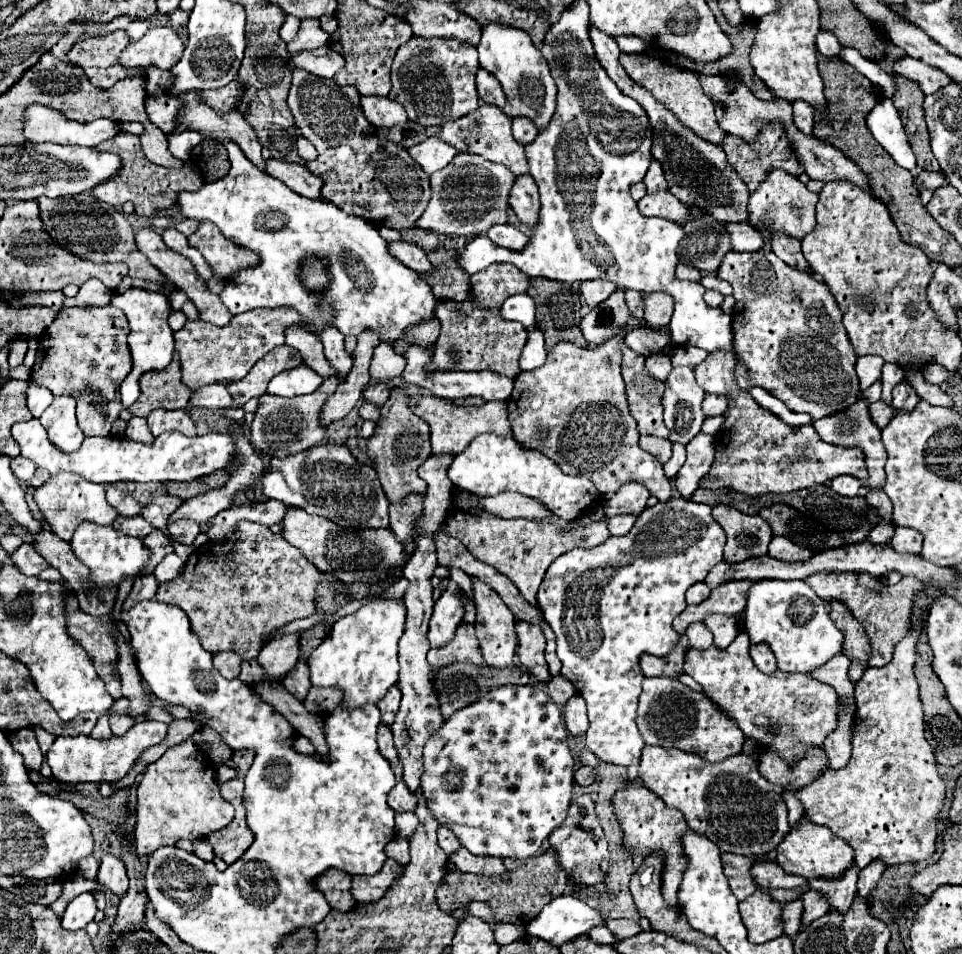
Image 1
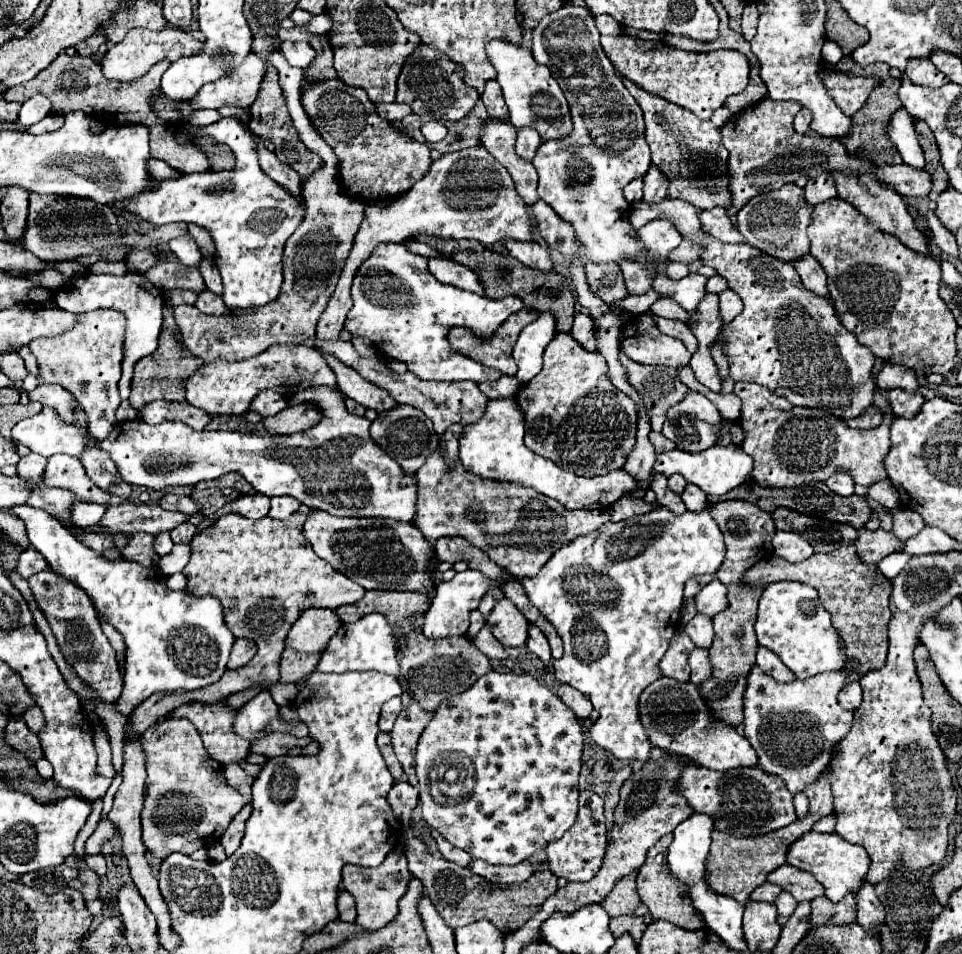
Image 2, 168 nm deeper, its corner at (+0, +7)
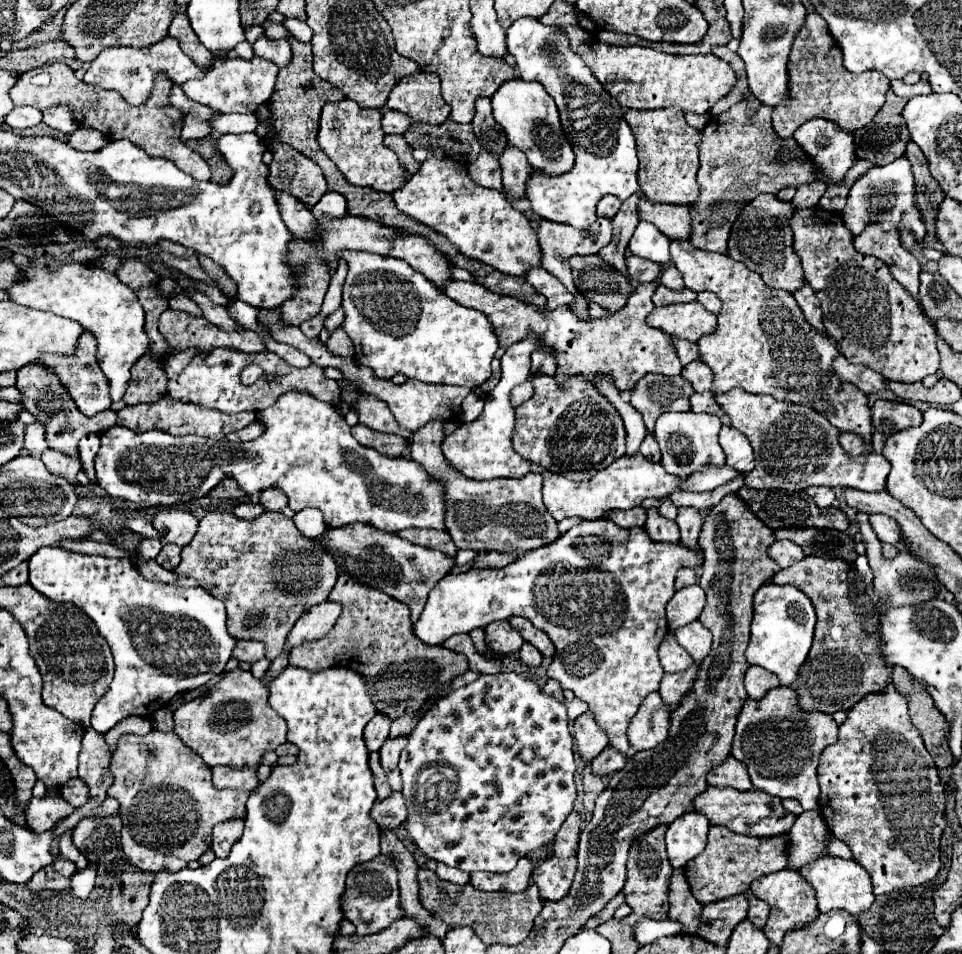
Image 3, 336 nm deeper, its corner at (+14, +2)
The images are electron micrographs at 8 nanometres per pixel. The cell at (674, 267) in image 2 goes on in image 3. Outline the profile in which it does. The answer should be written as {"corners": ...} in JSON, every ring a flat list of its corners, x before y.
{"corners":[[448,280,444,282,442,292,462,306,488,314,502,348,508,348,514,342,526,338,530,330,538,334,542,338,542,346,550,346,556,352,558,384,564,384,564,380,572,374,582,374,584,380,594,380,592,376,596,374,608,374,614,378,618,390,632,390,632,386,648,372,666,376,676,376,682,372,682,364,674,352,670,336,646,324,646,316,654,308,652,294,656,286,656,282,636,284,636,290,632,292,628,304,622,310,618,310,614,316,592,318,588,322,576,318,568,306,558,306,544,316,542,308,524,304,510,296,496,296,476,282]]}

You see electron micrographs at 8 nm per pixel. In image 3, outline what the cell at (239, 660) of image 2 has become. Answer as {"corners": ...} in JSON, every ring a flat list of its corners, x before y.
{"corners":[[238,640,236,648,232,650,232,658,236,658,238,662,256,662,260,658,264,658,264,644,262,642,246,642,246,640]]}

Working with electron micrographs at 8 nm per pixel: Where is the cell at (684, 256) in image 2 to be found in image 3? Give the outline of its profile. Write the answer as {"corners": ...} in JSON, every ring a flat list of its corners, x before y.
{"corners":[[630,256,626,262,628,262,630,278,634,282,654,282,654,280,658,280,658,276,662,272,662,266,660,264,652,262,652,260,646,260,646,258]]}

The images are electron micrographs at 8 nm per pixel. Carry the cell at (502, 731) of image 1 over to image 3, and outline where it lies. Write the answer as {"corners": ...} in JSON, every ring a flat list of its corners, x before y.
{"corners":[[500,672,500,674,488,674,480,676,472,684,466,684,464,688,450,692,448,696,440,698,436,704,432,704,426,714,420,718,418,726,412,730,408,736,408,746,402,750,400,756,400,772,402,772,402,794,406,798,406,808,408,808,408,820,406,820,406,830,412,836,412,840,418,844,418,848,432,860,444,862,448,866,460,868,464,872,510,872,516,862,526,856,528,852,542,848,550,844,564,824,566,816,572,812,574,798,576,798,576,786,574,786,574,756,572,756,572,734,568,730,568,718,566,718,566,706,554,700,552,696,544,694,540,686,532,680,526,680,514,672]]}

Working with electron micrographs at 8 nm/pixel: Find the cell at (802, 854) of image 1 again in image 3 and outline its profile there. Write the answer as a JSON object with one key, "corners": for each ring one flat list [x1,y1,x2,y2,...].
{"corners":[[820,856,820,860,812,860,812,864,808,864,808,868,800,868,798,872,816,890,820,912,830,912,830,910,840,908,840,910,846,910,852,916,856,916,856,914,868,910,870,904,874,902,870,876,854,860,844,860,844,858,836,858,836,856]]}

